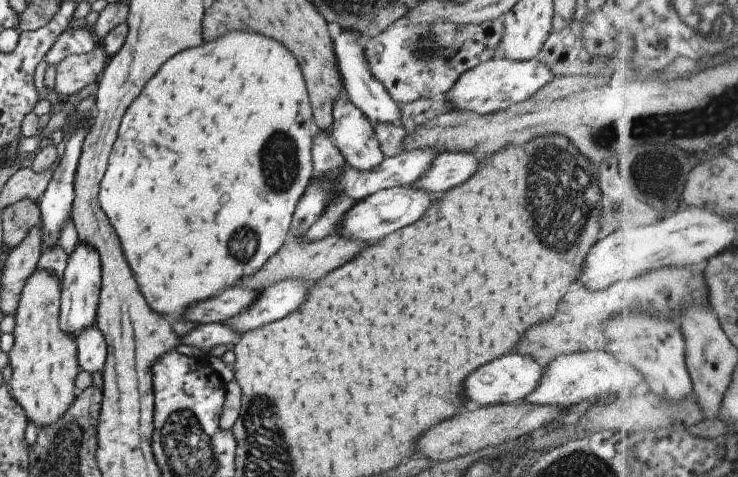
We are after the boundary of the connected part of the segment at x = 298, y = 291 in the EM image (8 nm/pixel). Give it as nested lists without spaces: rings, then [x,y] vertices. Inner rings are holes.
[[[280,281],[259,292],[245,309],[220,324],[235,333],[243,333],[284,318],[306,300],[311,283],[306,281]]]

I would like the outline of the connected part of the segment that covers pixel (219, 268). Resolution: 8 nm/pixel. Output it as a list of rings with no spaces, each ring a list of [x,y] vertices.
[[[241,30],[228,31],[228,34],[212,42],[204,42],[202,46],[176,54],[154,74],[154,78],[133,99],[122,117],[98,195],[100,206],[118,235],[140,292],[153,311],[170,318],[172,322],[183,319],[185,308],[213,297],[220,289],[238,284],[244,276],[258,272],[282,248],[297,202],[313,176],[311,148],[317,130],[307,84],[298,61],[281,42],[266,35]]]

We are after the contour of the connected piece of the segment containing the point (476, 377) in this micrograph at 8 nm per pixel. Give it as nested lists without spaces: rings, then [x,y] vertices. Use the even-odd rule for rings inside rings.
[[[508,354],[504,358],[496,358],[490,364],[480,366],[480,370],[472,372],[464,382],[464,396],[480,406],[510,404],[522,401],[528,393],[536,388],[543,368],[535,359],[524,358],[520,354]]]

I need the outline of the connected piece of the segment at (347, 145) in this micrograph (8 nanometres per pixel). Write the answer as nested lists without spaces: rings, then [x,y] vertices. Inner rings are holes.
[[[346,92],[340,93],[333,102],[333,121],[328,131],[351,167],[371,171],[385,159],[373,124],[349,101]]]

